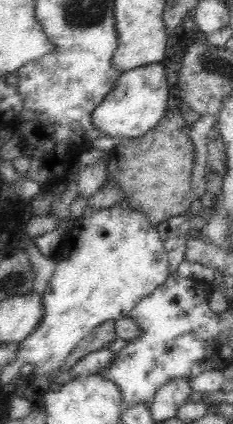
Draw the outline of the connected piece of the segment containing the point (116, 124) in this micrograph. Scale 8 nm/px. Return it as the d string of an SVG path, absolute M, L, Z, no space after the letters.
M154 63L123 72L115 87L95 105L91 112L91 124L101 136L112 139L138 138L145 135L159 123L159 120L169 110L173 95L169 95L167 77L163 74L165 65Z

